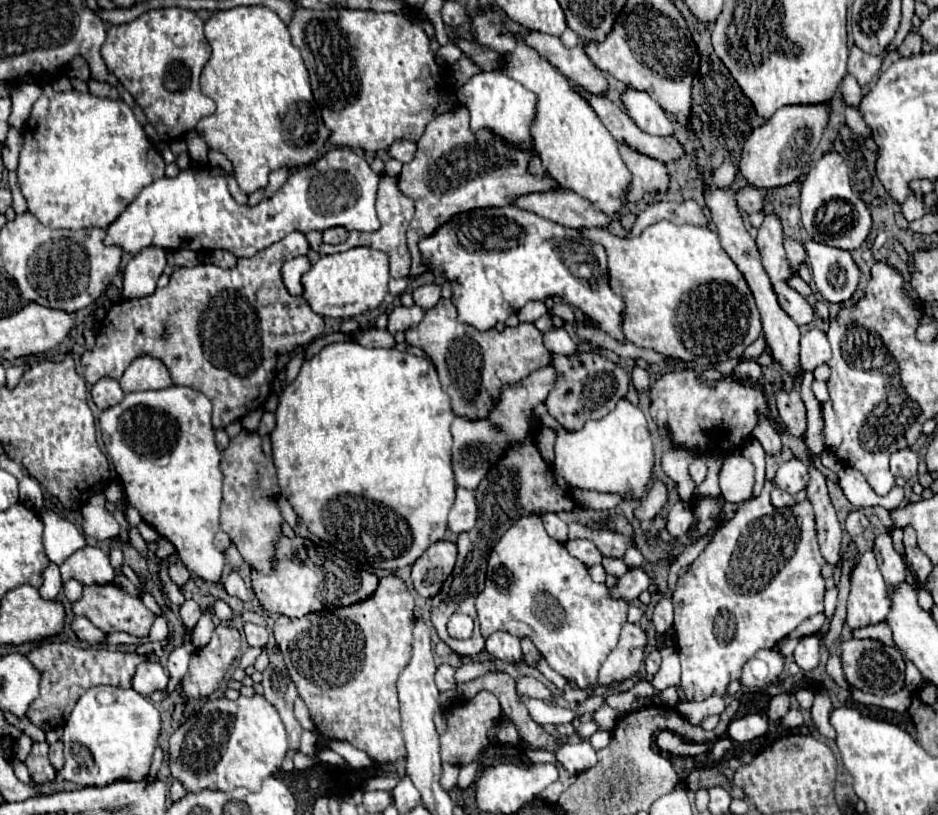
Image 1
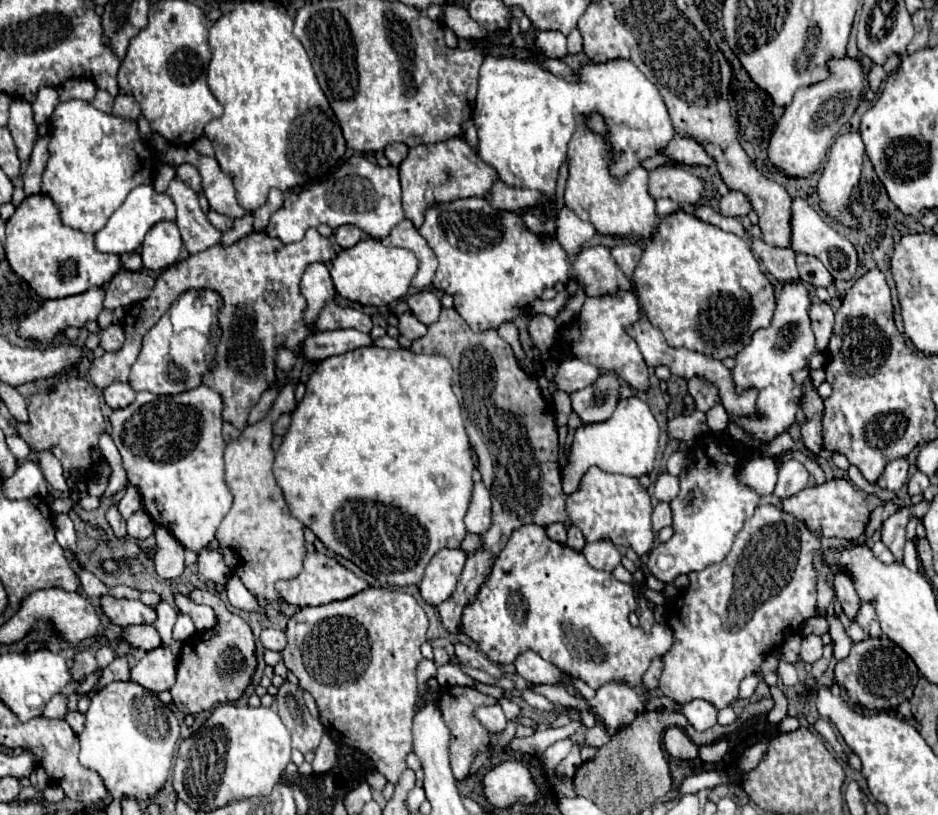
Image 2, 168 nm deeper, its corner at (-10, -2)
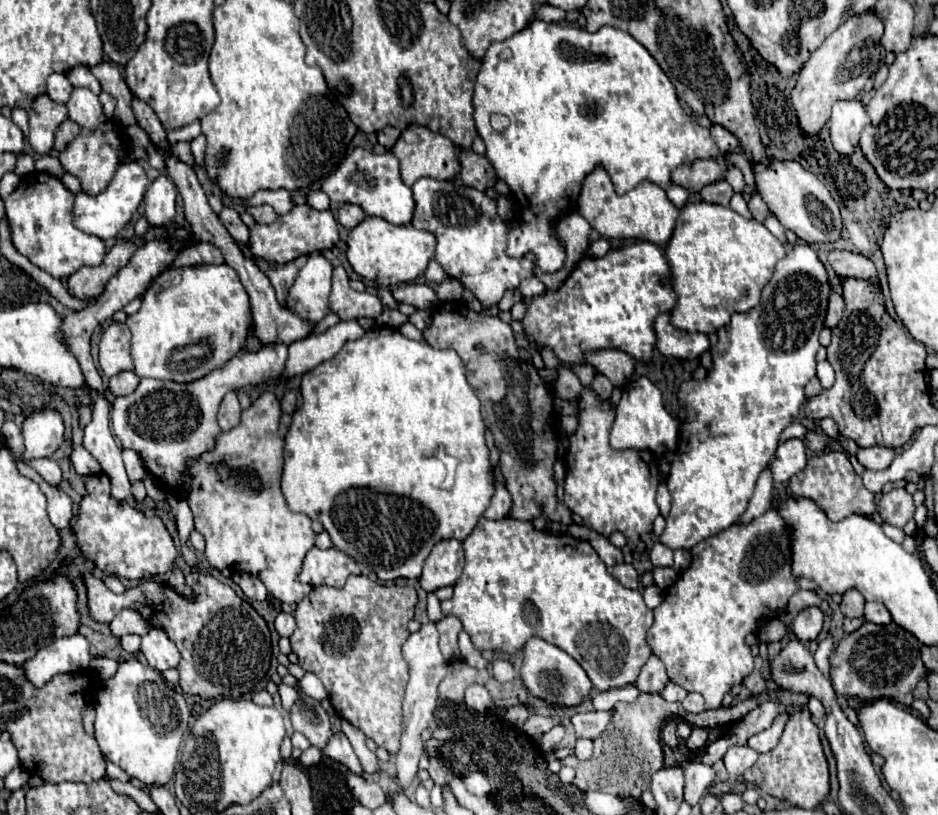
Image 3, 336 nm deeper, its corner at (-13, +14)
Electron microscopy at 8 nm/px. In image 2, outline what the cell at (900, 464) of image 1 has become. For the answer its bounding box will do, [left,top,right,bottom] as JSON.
[873,458,911,490]

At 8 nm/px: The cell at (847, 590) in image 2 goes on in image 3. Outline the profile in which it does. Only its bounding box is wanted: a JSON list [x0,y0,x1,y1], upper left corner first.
[840,588,866,618]

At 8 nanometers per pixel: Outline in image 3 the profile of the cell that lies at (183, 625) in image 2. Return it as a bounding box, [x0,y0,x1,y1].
[140,628,180,672]

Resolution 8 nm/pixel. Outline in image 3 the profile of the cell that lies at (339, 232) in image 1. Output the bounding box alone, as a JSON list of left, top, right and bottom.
[338,204,366,228]

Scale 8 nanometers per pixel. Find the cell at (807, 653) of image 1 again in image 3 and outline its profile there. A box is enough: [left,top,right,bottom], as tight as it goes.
[792,608,824,642]

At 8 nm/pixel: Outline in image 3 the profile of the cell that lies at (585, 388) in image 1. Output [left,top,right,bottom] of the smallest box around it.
[590,374,614,400]

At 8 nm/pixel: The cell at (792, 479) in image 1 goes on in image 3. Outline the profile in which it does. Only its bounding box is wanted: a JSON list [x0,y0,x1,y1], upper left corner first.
[770,438,806,484]

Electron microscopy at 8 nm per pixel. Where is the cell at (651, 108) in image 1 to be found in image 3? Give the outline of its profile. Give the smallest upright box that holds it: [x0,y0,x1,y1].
[472,20,720,274]

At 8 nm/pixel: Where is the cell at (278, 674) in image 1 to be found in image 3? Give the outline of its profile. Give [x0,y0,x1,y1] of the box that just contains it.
[290,688,330,748]

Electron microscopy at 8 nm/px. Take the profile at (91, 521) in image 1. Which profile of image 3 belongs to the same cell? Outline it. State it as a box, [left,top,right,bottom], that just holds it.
[122,450,146,484]

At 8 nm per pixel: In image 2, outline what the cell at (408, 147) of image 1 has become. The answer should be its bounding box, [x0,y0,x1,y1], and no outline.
[385,144,407,166]

